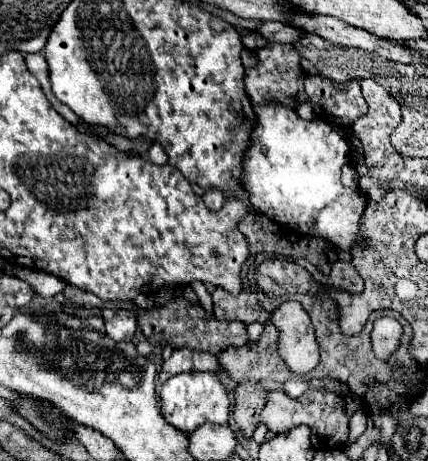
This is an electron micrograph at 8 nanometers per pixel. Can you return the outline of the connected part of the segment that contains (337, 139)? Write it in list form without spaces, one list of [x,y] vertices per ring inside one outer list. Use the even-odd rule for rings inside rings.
[[[269,101],[255,107],[257,123],[251,131],[251,143],[243,155],[243,187],[251,199],[251,205],[265,213],[269,219],[289,225],[291,229],[303,235],[315,235],[329,239],[339,249],[351,249],[359,241],[359,219],[365,211],[367,197],[361,191],[347,189],[341,183],[341,167],[349,163],[351,145],[345,137],[339,135],[337,125],[325,123],[321,119],[305,121],[297,115],[295,109],[281,103]]]

